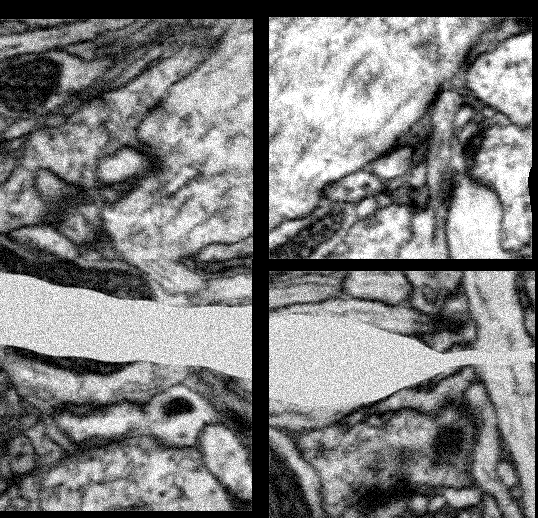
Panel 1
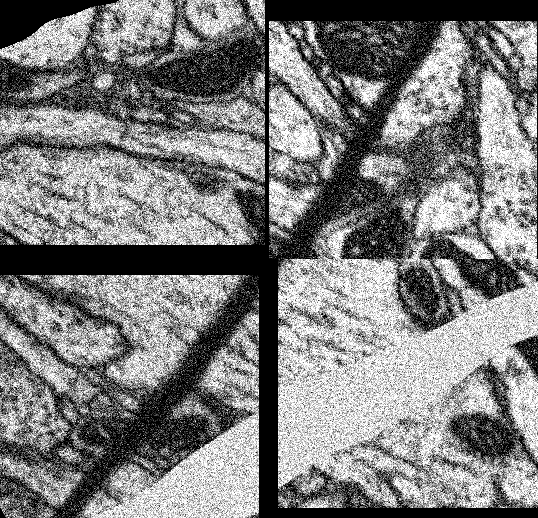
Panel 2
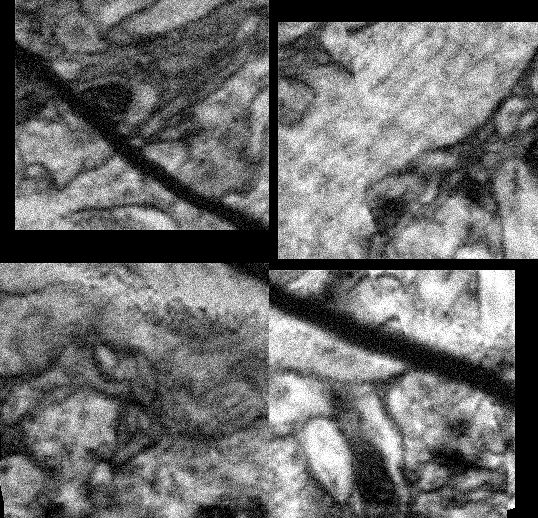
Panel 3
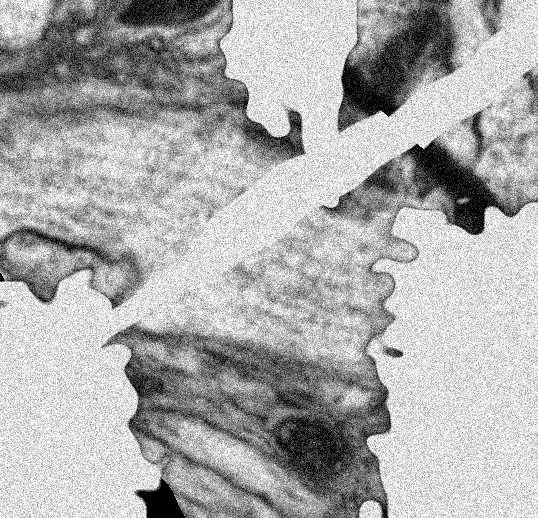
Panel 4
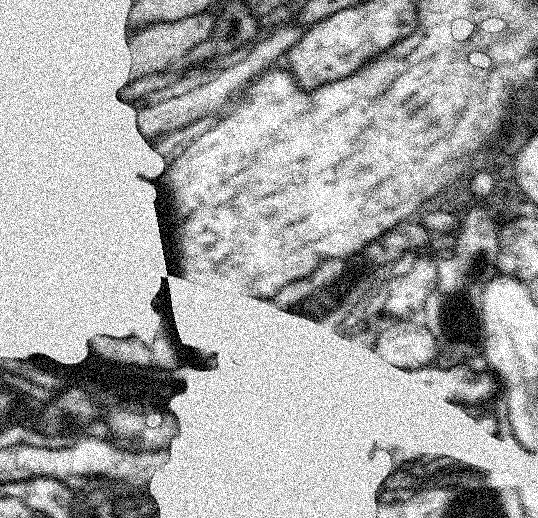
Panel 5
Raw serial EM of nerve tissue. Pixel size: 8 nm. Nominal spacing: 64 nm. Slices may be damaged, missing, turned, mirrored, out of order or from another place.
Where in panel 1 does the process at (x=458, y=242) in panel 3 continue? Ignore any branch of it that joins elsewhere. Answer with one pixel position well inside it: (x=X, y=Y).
(x=373, y=247)

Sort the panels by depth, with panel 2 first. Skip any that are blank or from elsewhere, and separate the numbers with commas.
2, 4, 5, 1, 3

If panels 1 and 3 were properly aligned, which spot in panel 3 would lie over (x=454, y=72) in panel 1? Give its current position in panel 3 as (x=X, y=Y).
(x=516, y=80)

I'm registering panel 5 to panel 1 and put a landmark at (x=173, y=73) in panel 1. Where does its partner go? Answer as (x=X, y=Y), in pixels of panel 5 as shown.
(x=205, y=128)

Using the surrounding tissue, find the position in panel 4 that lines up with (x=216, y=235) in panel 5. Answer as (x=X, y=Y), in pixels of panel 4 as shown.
(x=305, y=262)

